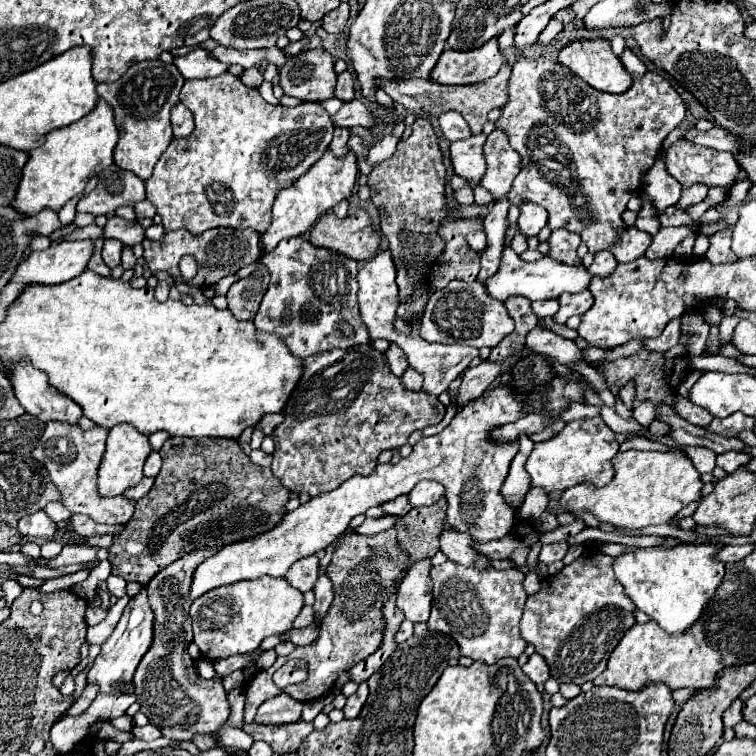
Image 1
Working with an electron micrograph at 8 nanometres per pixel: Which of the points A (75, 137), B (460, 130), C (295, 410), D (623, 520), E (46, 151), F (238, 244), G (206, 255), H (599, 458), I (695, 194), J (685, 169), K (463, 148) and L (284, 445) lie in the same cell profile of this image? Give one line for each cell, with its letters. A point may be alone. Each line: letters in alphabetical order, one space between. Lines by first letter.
A E
B
C L
D
F G
H
I
J
K

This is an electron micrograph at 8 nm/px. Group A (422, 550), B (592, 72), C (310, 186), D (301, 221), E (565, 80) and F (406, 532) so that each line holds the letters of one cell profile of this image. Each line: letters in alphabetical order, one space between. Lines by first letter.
A F
B
C D
E

